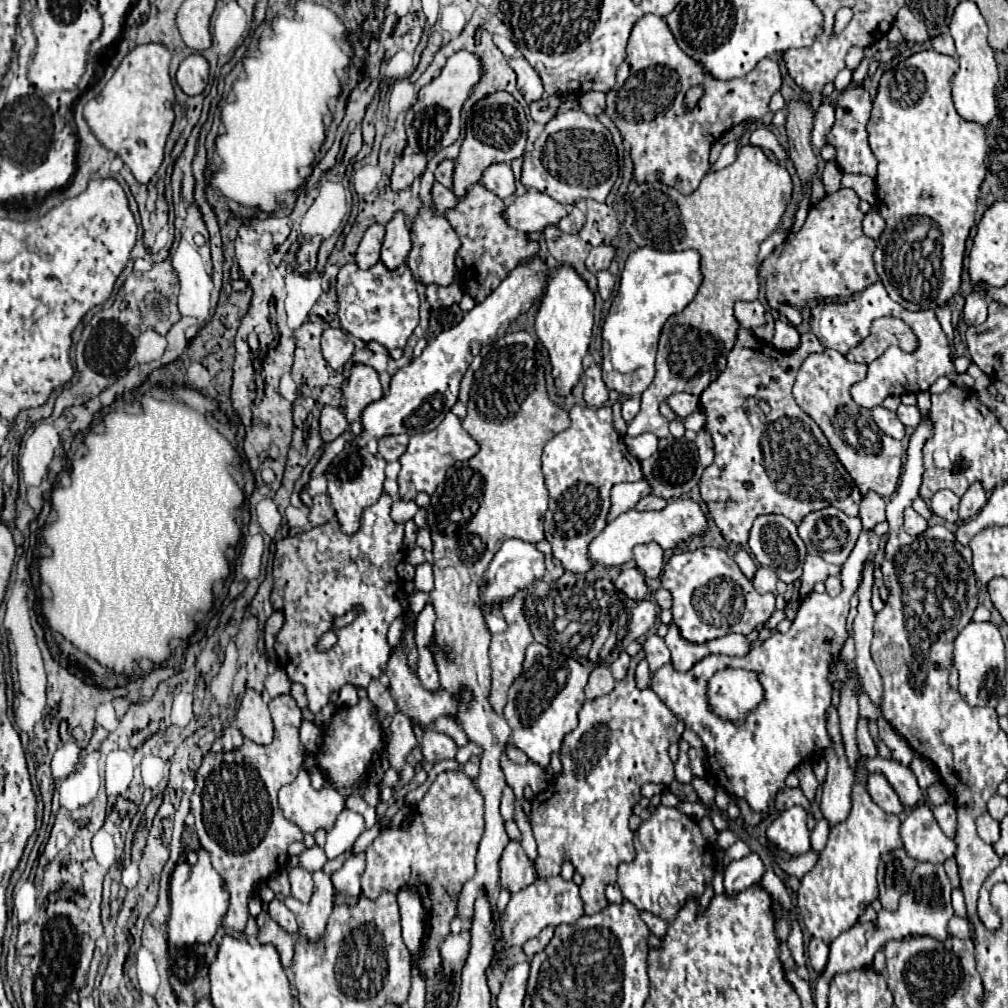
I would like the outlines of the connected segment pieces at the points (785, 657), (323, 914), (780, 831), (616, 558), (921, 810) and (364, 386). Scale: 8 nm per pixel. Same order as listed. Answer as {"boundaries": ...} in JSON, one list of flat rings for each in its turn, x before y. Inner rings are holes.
{"boundaries":[[[863,531,855,549,841,567,841,595,829,599,827,593,811,593,801,603,791,629,787,633,771,635,761,645,753,647,749,655,707,655,689,671,677,671,671,663,667,663,651,677,651,689,659,695,659,699,673,711,673,715,677,715,679,721,685,723,687,729,693,729,703,739,707,767,711,773,717,773,719,785,723,785,731,795,745,799,753,811,765,813,773,795,785,787,785,777,807,755,819,759,831,745,831,737,825,729,825,711,831,705,831,685,827,683,829,665,837,661,847,641,845,621,849,613,849,599,859,587,863,563,875,557,877,547,879,537,873,531],[725,667,753,669,759,673,765,687,765,701,743,725,715,717,707,705,707,679]],[[315,871,313,873,313,897,307,905,301,907,301,911,297,911,297,899,287,897,285,905,295,913,297,923,299,923,299,935,307,941,321,941,327,919,331,915,333,909,333,883,331,877,323,871]],[[793,805,783,811,767,829,769,841,787,851,791,857,799,857,811,849,809,835,807,811,801,805]],[[673,499,661,511,631,509,631,511,621,513,613,523,609,523,601,531,601,535,597,535,593,539,593,543,589,545,589,557,595,565,613,569,613,567,621,567,621,565,629,563,629,555,635,545,655,541,663,549,675,549,675,547,683,547,685,541,689,541,693,535,699,535,705,531,707,531,707,519,705,519,705,513,701,511,699,503,693,499]],[[917,805,901,823,901,839,909,857,917,861,943,863,953,857,957,845,935,821,927,805]],[[357,363,357,365,351,367,351,375,343,383,341,391,343,391,343,399,345,399,343,413,349,421,351,431,355,435,359,435,361,433,361,411,369,403,383,397,379,375,373,367]]]}

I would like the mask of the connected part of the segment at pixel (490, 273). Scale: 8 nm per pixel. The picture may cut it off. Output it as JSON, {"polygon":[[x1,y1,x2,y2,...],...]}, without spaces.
{"polygon":[[475,183,469,187,469,191,457,201,453,211,447,211,445,217,453,225,453,229,461,237,461,249,459,255,465,261,465,291,475,297,475,301,483,301,507,275,511,269,515,269,519,263,531,259,539,253,539,243,527,241,527,235,511,229,507,221,503,219,505,203,487,191,483,185]]}

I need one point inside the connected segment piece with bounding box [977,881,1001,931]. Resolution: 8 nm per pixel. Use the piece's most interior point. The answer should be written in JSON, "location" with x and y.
{"location":[988,915]}

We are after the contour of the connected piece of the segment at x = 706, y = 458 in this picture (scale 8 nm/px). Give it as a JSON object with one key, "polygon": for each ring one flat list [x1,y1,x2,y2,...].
{"polygon":[[701,429,699,435,697,435,697,443,699,443,701,463,703,463,703,467,709,467,713,463,713,441,711,441,711,435,705,429]]}

